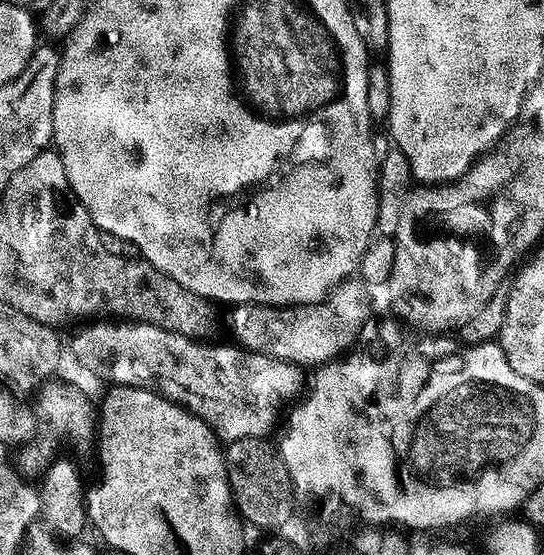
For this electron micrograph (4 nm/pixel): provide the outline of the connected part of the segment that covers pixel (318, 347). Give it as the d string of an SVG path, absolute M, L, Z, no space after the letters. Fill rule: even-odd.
M351 278L338 285L321 304L293 306L251 306L241 304L233 309L230 328L239 345L248 352L275 356L299 366L321 366L337 360L358 340L370 320L370 296L361 279Z

